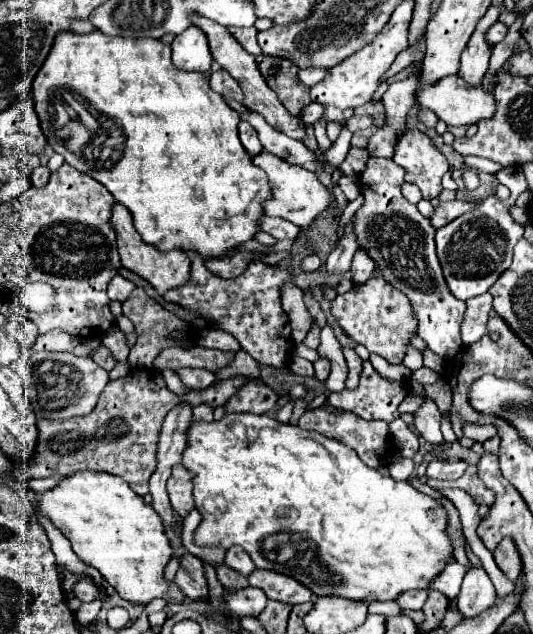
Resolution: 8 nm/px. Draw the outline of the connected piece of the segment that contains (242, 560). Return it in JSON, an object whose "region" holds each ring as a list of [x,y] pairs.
{"region":[[[231,547],[225,553],[225,565],[239,571],[239,573],[243,573],[243,575],[249,575],[255,569],[253,561],[249,559],[249,555],[241,547]]]}

